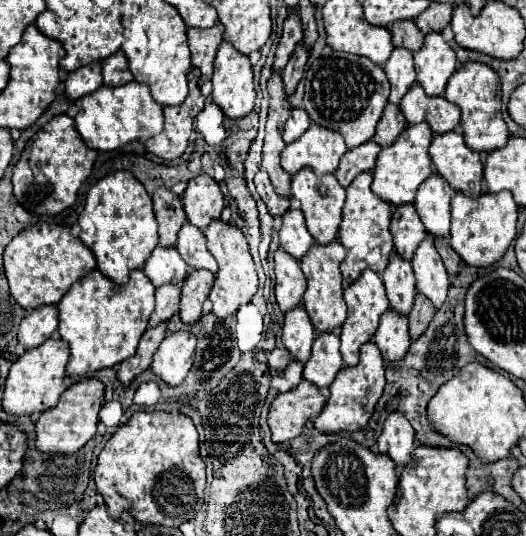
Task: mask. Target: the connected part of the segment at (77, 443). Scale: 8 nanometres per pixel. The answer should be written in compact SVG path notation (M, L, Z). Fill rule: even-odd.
M90 377L90 379L80 379L78 383L70 385L58 405L50 409L48 413L42 413L40 419L36 421L36 447L44 453L62 453L70 455L78 451L80 447L86 445L90 437L96 433L98 425L98 411L104 405L104 383Z

